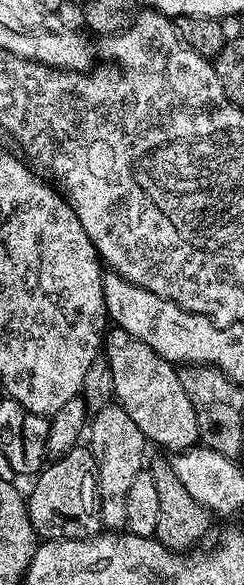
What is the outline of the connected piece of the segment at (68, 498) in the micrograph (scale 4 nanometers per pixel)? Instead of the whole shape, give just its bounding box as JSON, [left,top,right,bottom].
[26,444,98,535]

